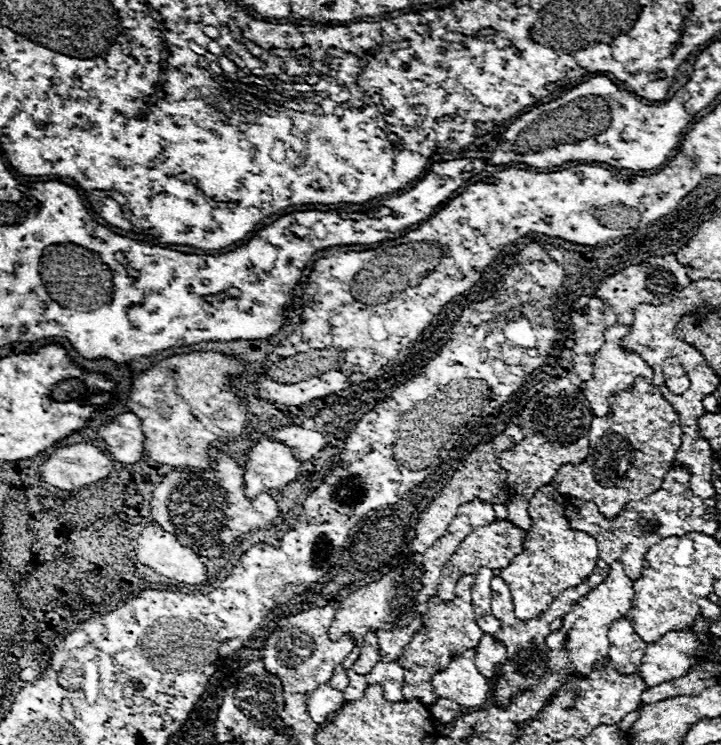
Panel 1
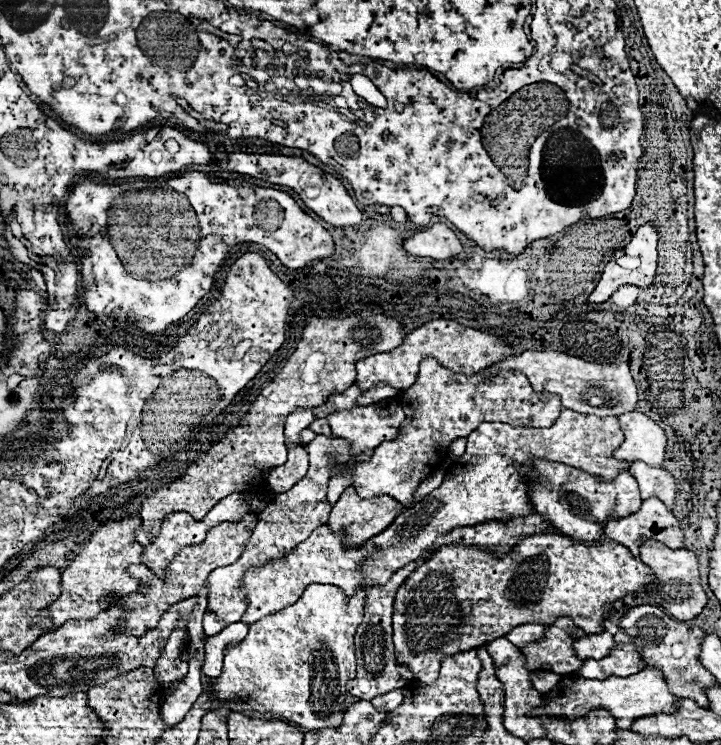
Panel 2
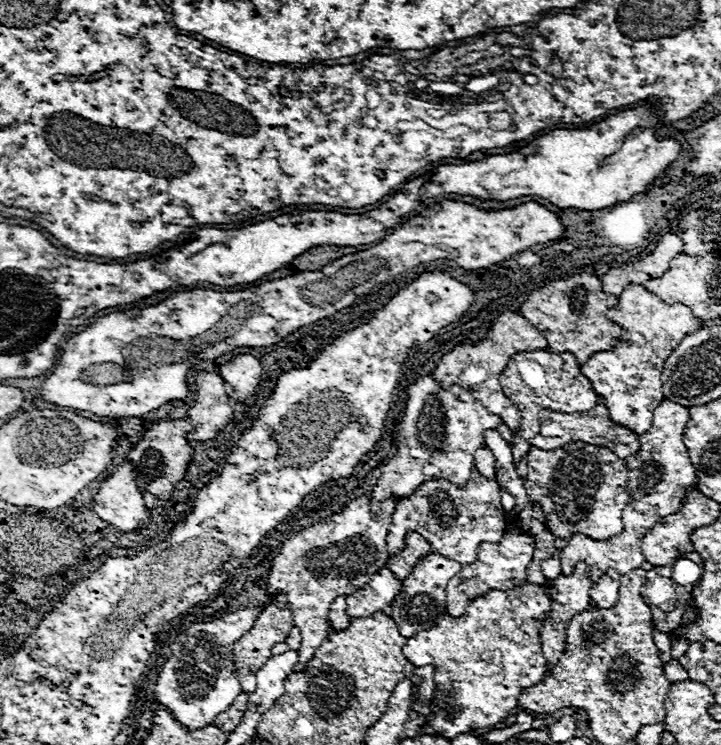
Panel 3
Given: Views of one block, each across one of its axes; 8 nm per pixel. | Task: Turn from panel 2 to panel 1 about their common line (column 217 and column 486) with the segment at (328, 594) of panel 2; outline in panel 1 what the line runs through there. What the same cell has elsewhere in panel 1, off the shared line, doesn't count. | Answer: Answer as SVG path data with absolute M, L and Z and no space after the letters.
M474 650L456 656L450 666L432 678L438 698L448 698L460 706L474 708L488 700L490 682L474 666Z

